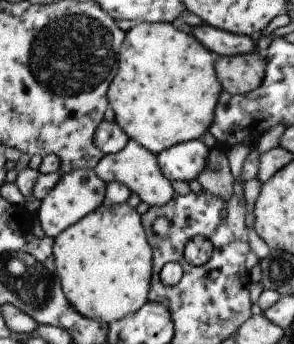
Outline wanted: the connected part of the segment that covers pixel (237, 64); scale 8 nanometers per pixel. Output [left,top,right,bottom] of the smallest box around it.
[214,52,265,94]

